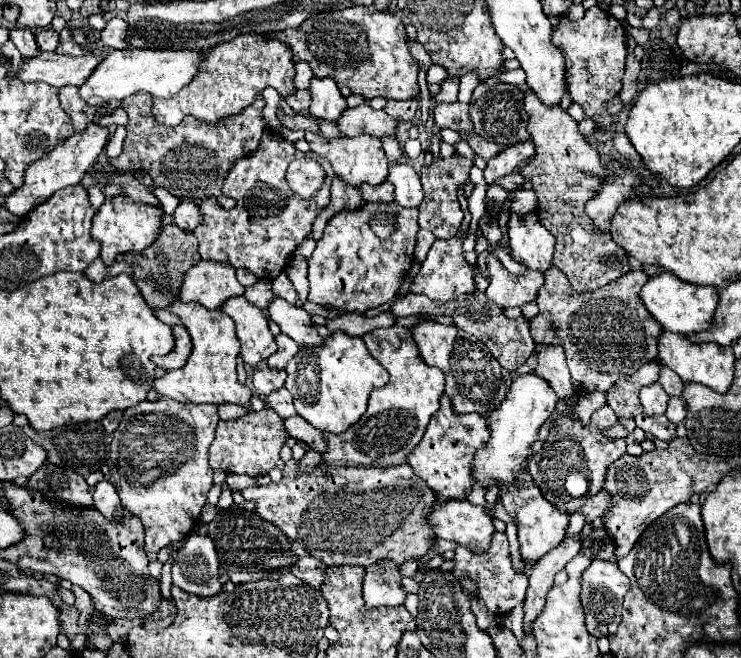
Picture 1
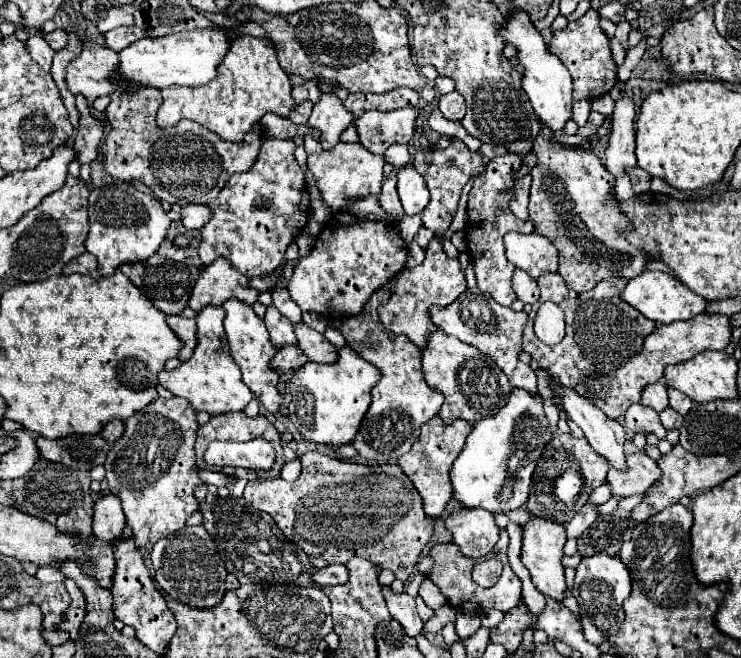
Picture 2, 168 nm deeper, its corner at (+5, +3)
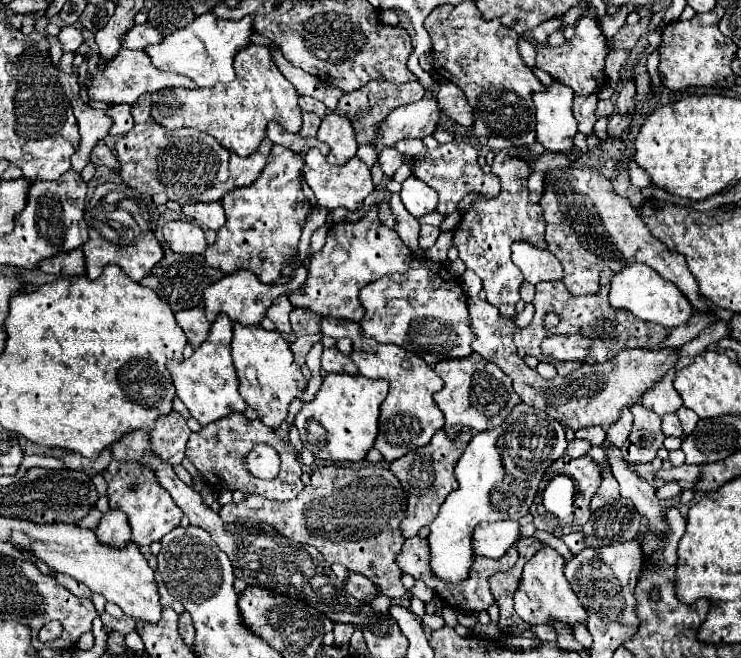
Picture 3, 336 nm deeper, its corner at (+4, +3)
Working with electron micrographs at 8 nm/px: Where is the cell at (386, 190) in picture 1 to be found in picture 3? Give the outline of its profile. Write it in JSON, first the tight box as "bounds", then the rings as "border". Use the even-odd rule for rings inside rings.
{"bounds":[390,194,420,252],"border":[[[392,194],[392,196],[390,196],[390,208],[392,208],[392,214],[394,214],[394,218],[396,218],[394,230],[398,232],[398,236],[402,238],[402,242],[404,242],[412,252],[416,252],[416,250],[418,250],[418,230],[420,230],[418,220],[412,218],[412,214],[408,214],[408,210],[406,210],[404,204],[400,202],[400,196],[398,196],[398,194]]]}

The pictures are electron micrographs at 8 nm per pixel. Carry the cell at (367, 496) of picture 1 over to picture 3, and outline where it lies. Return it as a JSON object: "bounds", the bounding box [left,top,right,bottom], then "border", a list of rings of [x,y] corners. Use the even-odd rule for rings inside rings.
{"bounds":[220,464,406,598],"border":[[[324,464],[314,466],[310,484],[304,486],[304,490],[294,498],[292,502],[278,502],[268,500],[260,494],[246,494],[242,502],[226,504],[220,508],[220,518],[224,522],[236,522],[236,520],[256,520],[270,524],[274,530],[278,530],[282,536],[292,538],[296,542],[314,546],[328,564],[342,564],[348,570],[360,572],[368,576],[388,598],[402,598],[406,594],[406,588],[402,584],[402,570],[398,568],[398,554],[402,550],[402,544],[406,538],[402,538],[400,522],[406,518],[406,492],[398,478],[382,466],[366,466],[366,468],[342,468],[338,464]]]}

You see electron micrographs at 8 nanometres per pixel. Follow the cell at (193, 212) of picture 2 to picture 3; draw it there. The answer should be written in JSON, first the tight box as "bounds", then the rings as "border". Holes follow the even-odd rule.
{"bounds":[182,202,226,230],"border":[[[210,202],[210,204],[186,204],[182,206],[182,214],[200,224],[200,226],[206,226],[206,228],[212,228],[212,230],[218,230],[224,222],[226,222],[226,216],[224,216],[224,208],[220,202]]]}

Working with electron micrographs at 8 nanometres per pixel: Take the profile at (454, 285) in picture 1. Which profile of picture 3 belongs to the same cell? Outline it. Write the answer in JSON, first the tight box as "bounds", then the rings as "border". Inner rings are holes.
{"bounds":[360,258,472,366],"border":[[[414,258],[406,274],[392,274],[364,286],[360,302],[366,308],[366,316],[360,322],[364,336],[372,336],[378,342],[402,344],[406,350],[422,356],[430,366],[444,358],[472,354],[466,294],[462,292],[460,280],[448,274],[438,262]]]}

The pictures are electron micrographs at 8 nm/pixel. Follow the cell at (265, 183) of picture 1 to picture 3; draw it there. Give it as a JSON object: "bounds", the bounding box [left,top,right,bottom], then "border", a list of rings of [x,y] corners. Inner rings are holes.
{"bounds":[204,144,312,284],"border":[[[276,144],[260,176],[250,186],[234,188],[220,200],[226,210],[226,226],[218,230],[216,242],[204,252],[210,266],[222,272],[252,270],[258,280],[266,284],[272,284],[282,274],[282,268],[298,254],[302,228],[306,216],[312,212],[312,204],[302,194],[300,186],[302,168],[302,156]]]}

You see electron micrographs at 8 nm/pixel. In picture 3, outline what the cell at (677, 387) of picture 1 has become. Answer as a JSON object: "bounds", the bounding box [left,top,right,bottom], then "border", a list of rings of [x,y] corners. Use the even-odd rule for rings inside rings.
{"bounds":[676,406,698,434],"border":[[[682,406],[682,410],[678,410],[676,416],[678,416],[680,422],[682,422],[682,430],[684,430],[684,434],[690,434],[690,432],[694,430],[696,422],[698,422],[698,414],[694,414],[694,410],[688,410],[686,406]]]}

